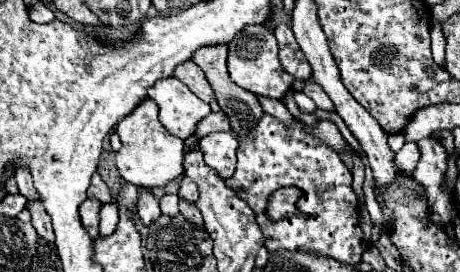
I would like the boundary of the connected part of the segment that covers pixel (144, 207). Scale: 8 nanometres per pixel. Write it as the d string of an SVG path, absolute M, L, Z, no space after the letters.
M143 188L143 190L139 192L137 214L139 214L139 218L141 218L141 222L143 222L145 226L149 226L151 222L155 222L155 220L161 216L161 212L159 212L159 202L157 202L157 198L151 194L149 188Z

